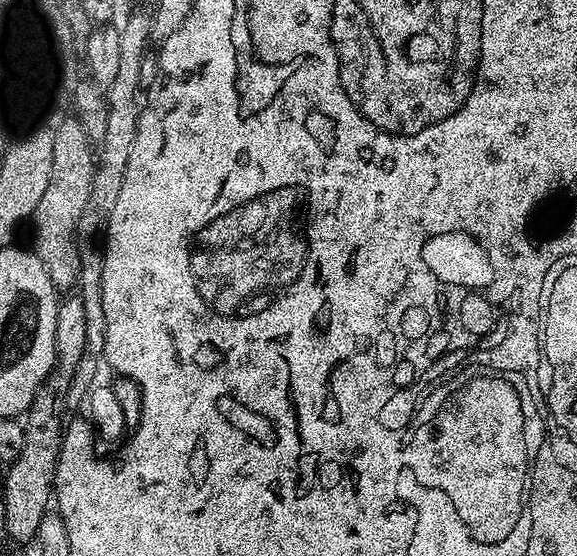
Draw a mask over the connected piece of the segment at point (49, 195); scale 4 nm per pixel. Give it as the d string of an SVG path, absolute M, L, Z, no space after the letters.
M79 121L61 122L54 130L53 170L50 172L49 185L45 187L31 216L35 252L46 263L50 279L59 291L71 291L80 284L82 269L77 230L81 215L89 203L96 172L97 153L94 148L91 150L86 127Z

